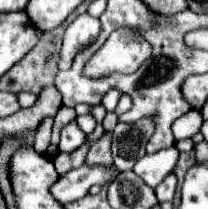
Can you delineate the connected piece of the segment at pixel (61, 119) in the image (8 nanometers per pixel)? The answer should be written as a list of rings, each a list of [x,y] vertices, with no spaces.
[[[62,107],[62,109],[58,111],[58,115],[54,117],[54,127],[52,127],[52,145],[58,145],[62,127],[66,127],[68,123],[72,123],[72,119],[76,119],[76,111],[74,111],[74,109]]]

